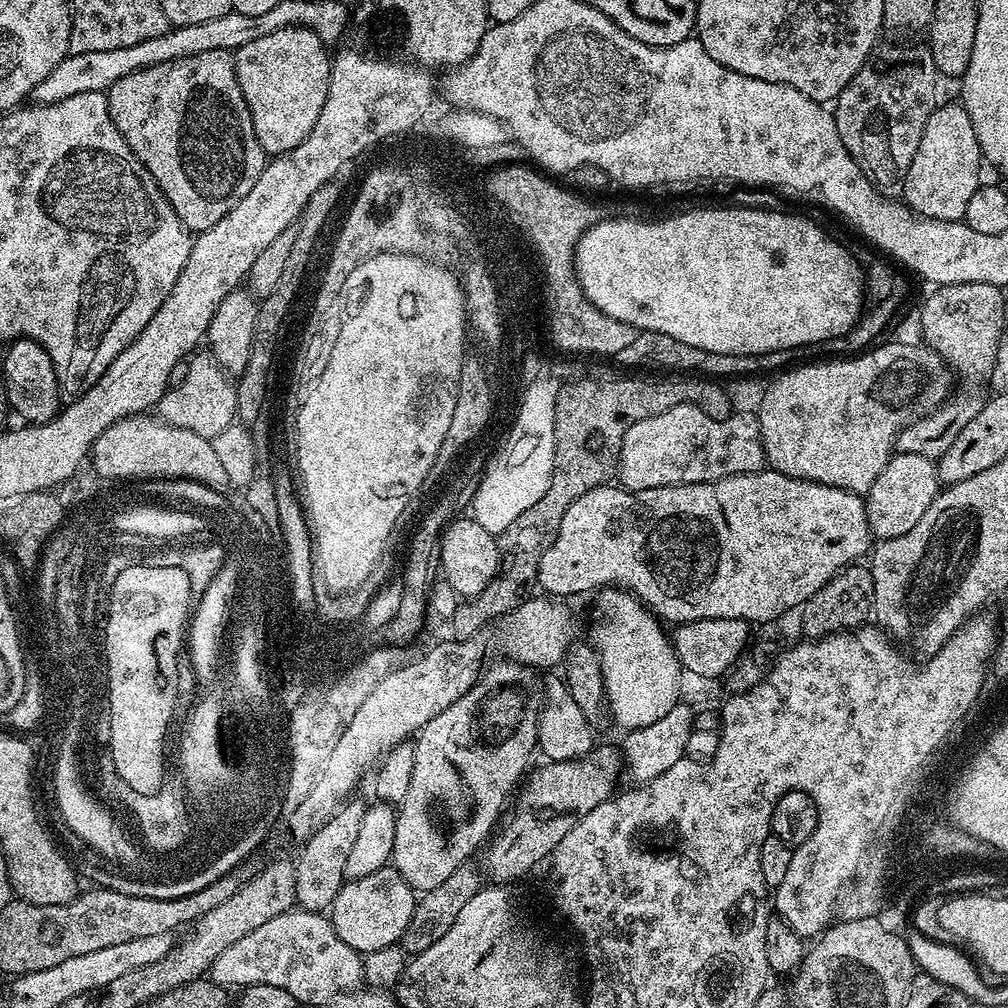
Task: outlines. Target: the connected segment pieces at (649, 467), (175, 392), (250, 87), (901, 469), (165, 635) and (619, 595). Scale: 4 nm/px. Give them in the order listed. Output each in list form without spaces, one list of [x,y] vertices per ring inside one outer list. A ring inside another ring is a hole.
[[[679,404],[662,414],[654,414],[654,418],[642,418],[642,422],[634,422],[634,426],[630,426],[630,430],[626,430],[626,434],[622,438],[622,446],[620,447],[618,476],[620,472],[619,483],[623,487],[627,488],[630,492],[637,492],[638,490],[650,490],[651,488],[670,486],[671,484],[701,484],[702,482],[710,482],[711,480],[721,480],[727,476],[740,476],[742,473],[758,472],[763,469],[765,462],[764,444],[761,442],[760,421],[753,411],[750,413],[736,410],[733,411],[731,416],[717,418],[706,414],[696,404]]]
[[[197,351],[189,361],[186,378],[182,378],[180,384],[169,387],[168,392],[162,394],[162,398],[156,403],[155,411],[159,419],[170,426],[194,430],[194,434],[202,434],[202,438],[212,441],[237,419],[236,385],[233,377],[221,368],[211,352]]]
[[[299,26],[262,34],[262,38],[236,49],[238,86],[242,86],[242,98],[246,98],[246,106],[250,106],[254,134],[265,154],[281,156],[294,150],[294,146],[314,130],[314,122],[318,122],[318,114],[322,114],[326,102],[332,73],[328,52],[318,34]]]
[[[896,452],[888,460],[887,466],[874,478],[874,486],[864,496],[864,509],[868,519],[868,529],[877,541],[898,538],[898,534],[906,534],[918,523],[918,518],[930,510],[941,491],[936,465],[922,454],[906,454]]]
[[[139,562],[133,567],[132,571],[125,571],[122,576],[119,576],[119,583],[116,584],[116,591],[110,594],[112,599],[112,609],[106,613],[106,628],[102,630],[102,637],[105,640],[105,648],[107,653],[107,661],[111,665],[111,686],[112,686],[112,704],[108,707],[112,711],[112,734],[113,747],[115,748],[116,764],[121,770],[121,775],[124,775],[130,786],[155,788],[160,781],[161,760],[160,760],[160,738],[163,736],[164,724],[167,723],[169,708],[171,708],[171,689],[168,688],[168,682],[171,683],[178,676],[176,670],[176,659],[180,656],[180,647],[186,644],[186,629],[189,627],[190,617],[184,613],[184,604],[188,604],[188,576],[186,572],[169,567],[161,567],[153,562]],[[163,672],[165,684],[160,688],[155,675]]]
[[[607,586],[595,593],[601,620],[592,628],[591,643],[600,654],[606,708],[624,730],[650,726],[681,703],[680,659],[672,648],[665,625],[631,592]]]

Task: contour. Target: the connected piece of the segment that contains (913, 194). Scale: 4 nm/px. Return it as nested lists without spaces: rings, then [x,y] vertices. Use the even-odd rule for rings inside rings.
[[[941,103],[926,118],[926,130],[922,130],[922,142],[918,142],[918,154],[910,162],[910,170],[904,179],[903,203],[919,216],[931,220],[963,221],[966,202],[974,195],[982,183],[980,164],[982,153],[970,114],[963,103]]]

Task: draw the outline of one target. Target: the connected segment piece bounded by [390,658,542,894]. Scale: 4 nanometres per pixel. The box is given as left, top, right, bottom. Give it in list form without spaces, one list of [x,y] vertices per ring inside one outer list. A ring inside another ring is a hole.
[[[511,658],[503,659],[504,660],[498,661],[497,664],[490,665],[491,663],[489,663],[487,667],[481,671],[480,678],[476,681],[474,687],[470,690],[466,690],[466,694],[462,694],[462,698],[458,698],[458,702],[454,702],[446,710],[442,710],[442,714],[430,718],[430,722],[426,722],[426,726],[421,728],[414,737],[416,746],[414,750],[414,774],[410,777],[410,790],[406,790],[406,798],[399,804],[396,813],[394,846],[392,847],[390,864],[391,867],[398,870],[398,874],[402,874],[402,878],[405,882],[417,893],[423,894],[434,890],[434,886],[439,886],[441,882],[446,882],[446,878],[450,878],[450,874],[454,874],[454,870],[458,870],[458,866],[467,864],[473,859],[471,856],[475,854],[476,847],[478,847],[478,852],[481,845],[493,835],[494,829],[497,827],[496,819],[499,818],[500,811],[503,810],[504,803],[508,800],[508,795],[510,795],[510,800],[514,789],[521,783],[525,773],[529,771],[528,759],[531,758],[532,751],[534,753],[537,751],[536,722],[540,719],[540,710],[542,707],[541,677],[526,664],[518,664]]]

